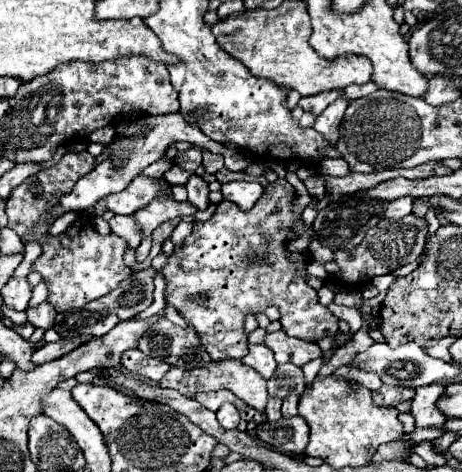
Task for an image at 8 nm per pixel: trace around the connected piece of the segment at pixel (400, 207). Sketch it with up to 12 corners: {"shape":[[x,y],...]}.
{"shape":[[413,197],[391,201],[381,217],[403,219],[411,213]]}

